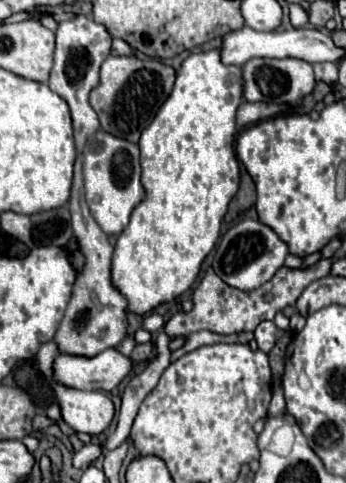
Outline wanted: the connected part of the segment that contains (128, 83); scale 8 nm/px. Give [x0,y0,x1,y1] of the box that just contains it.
[90,55,176,143]

